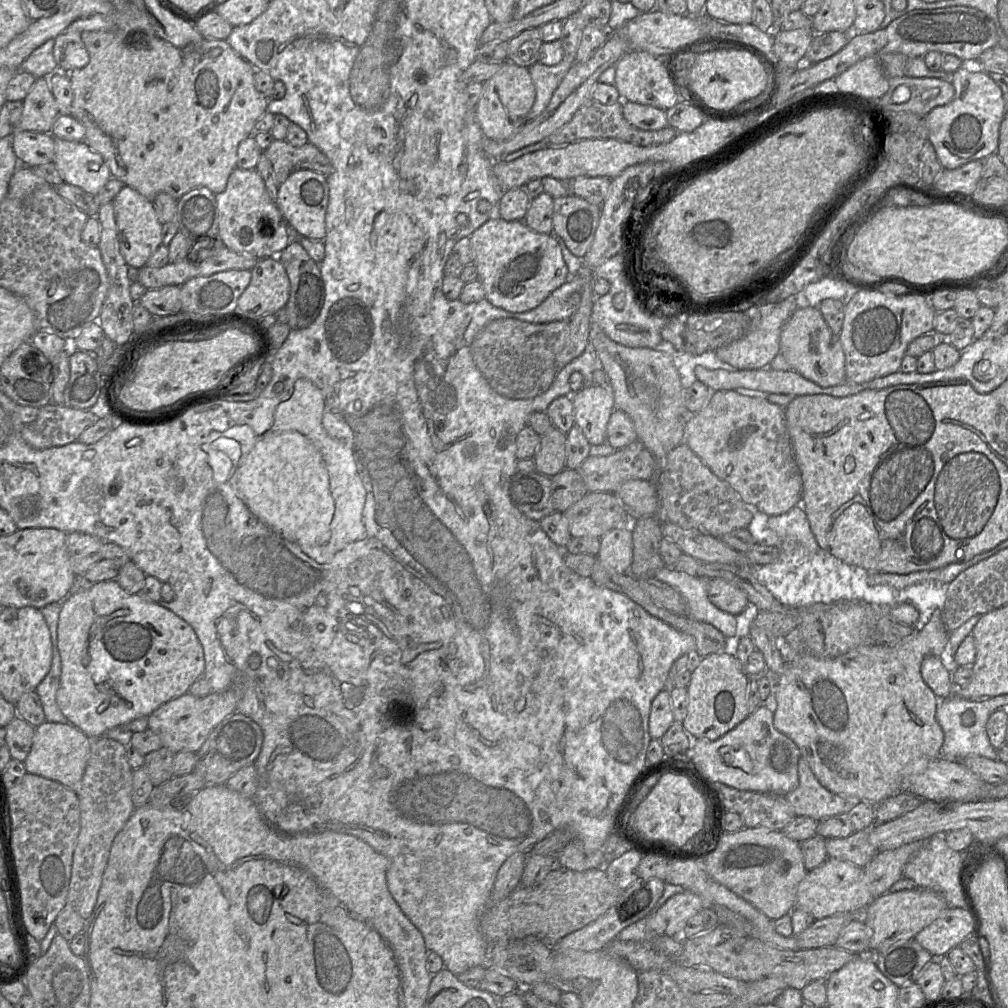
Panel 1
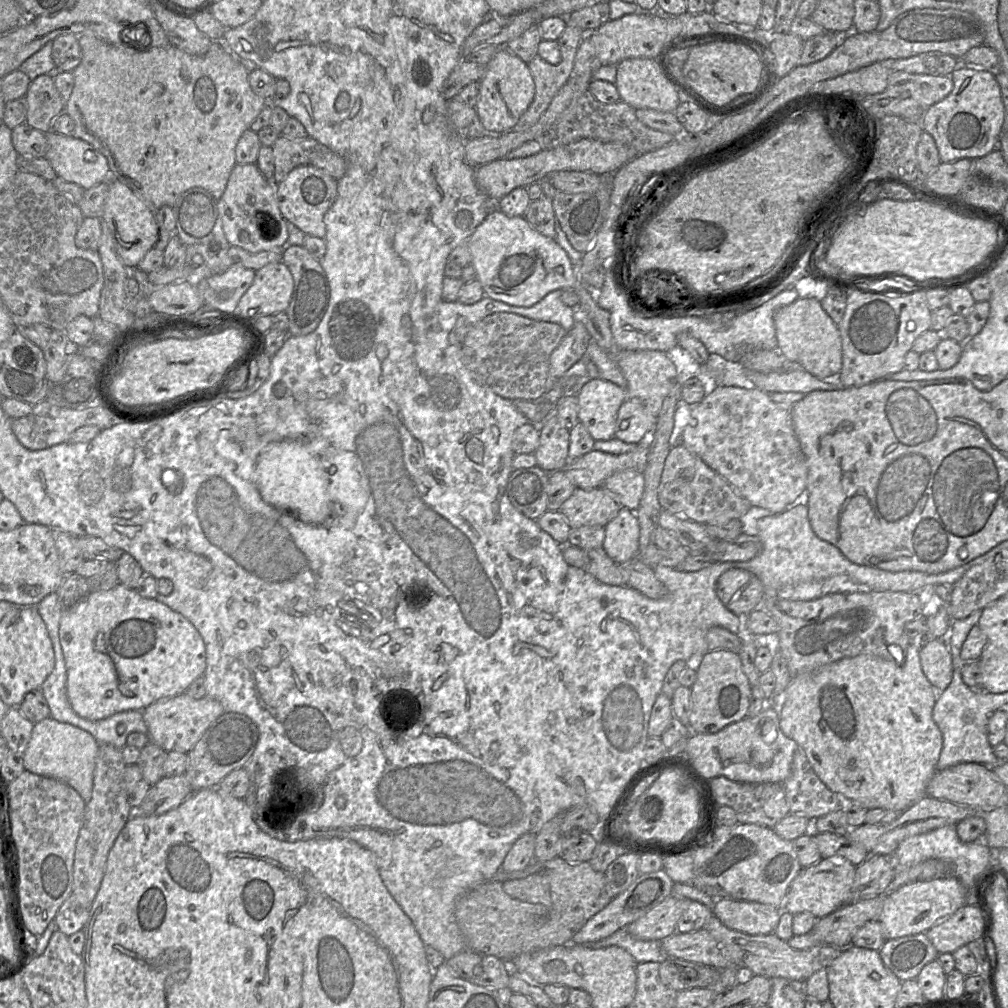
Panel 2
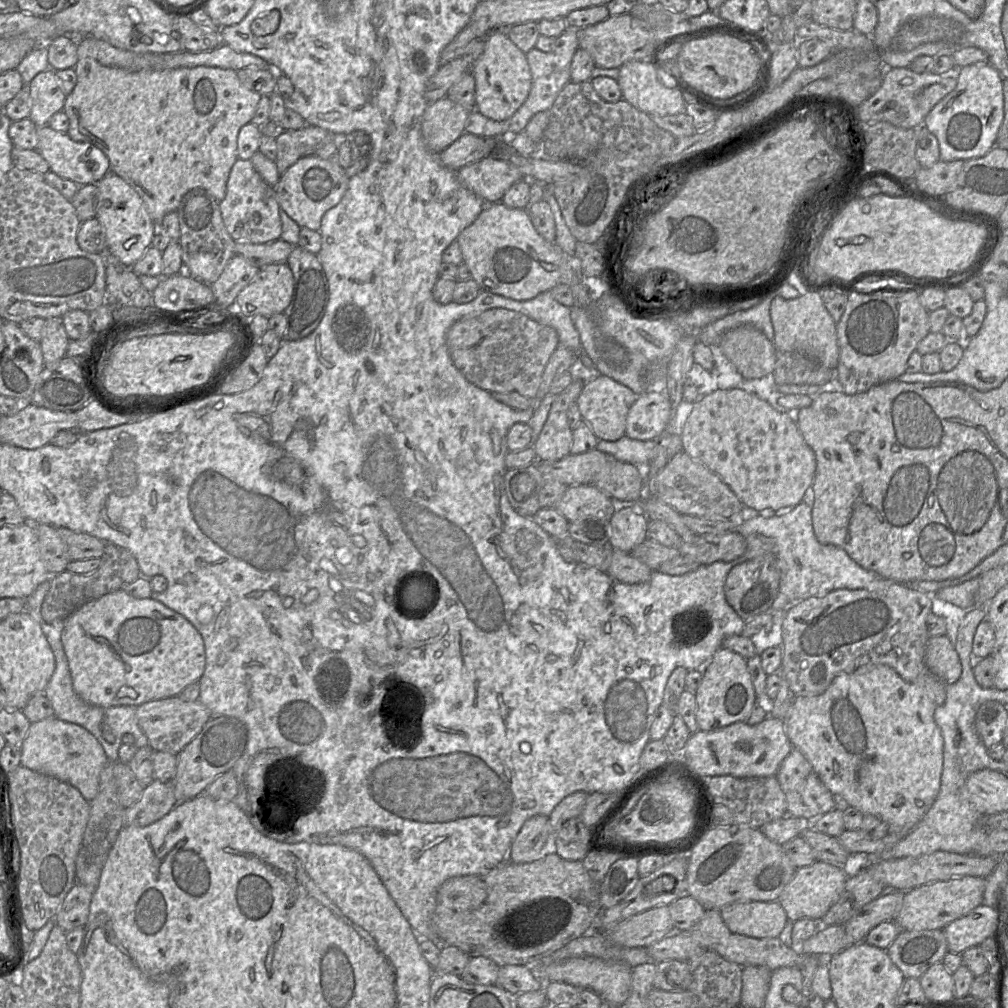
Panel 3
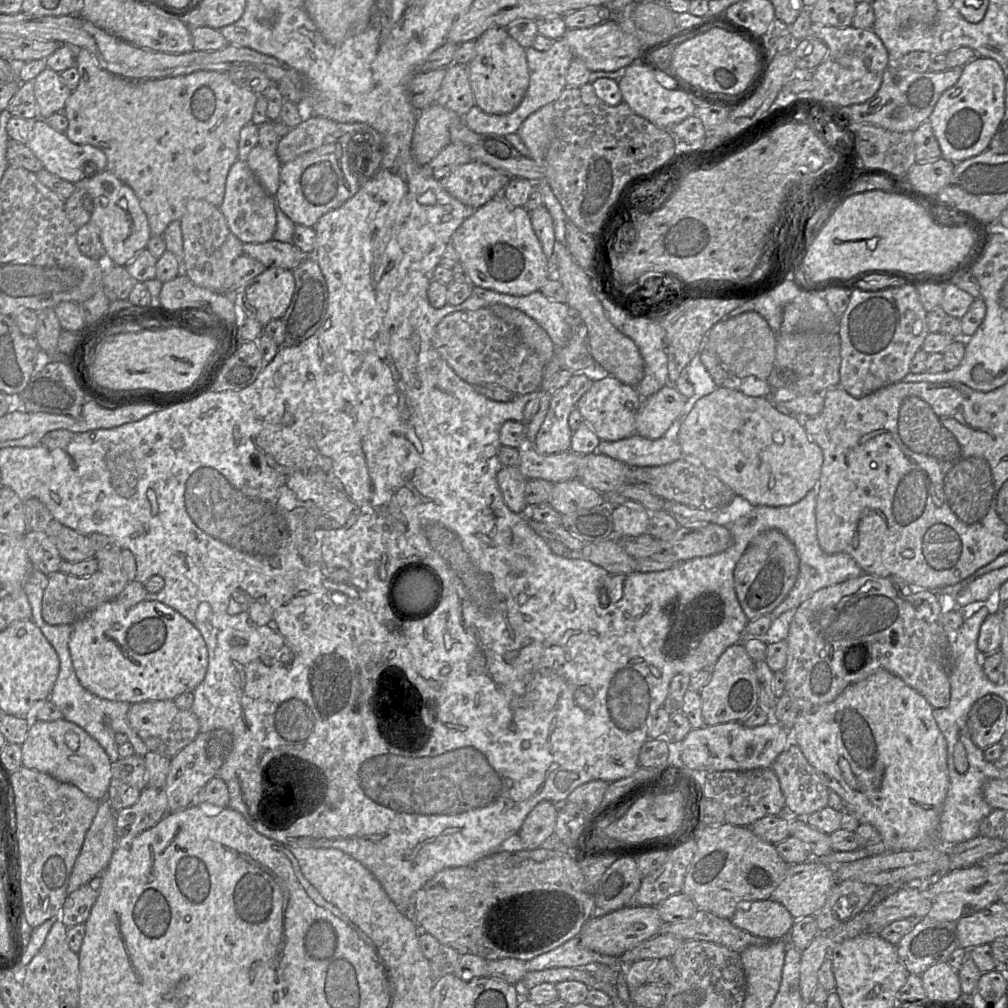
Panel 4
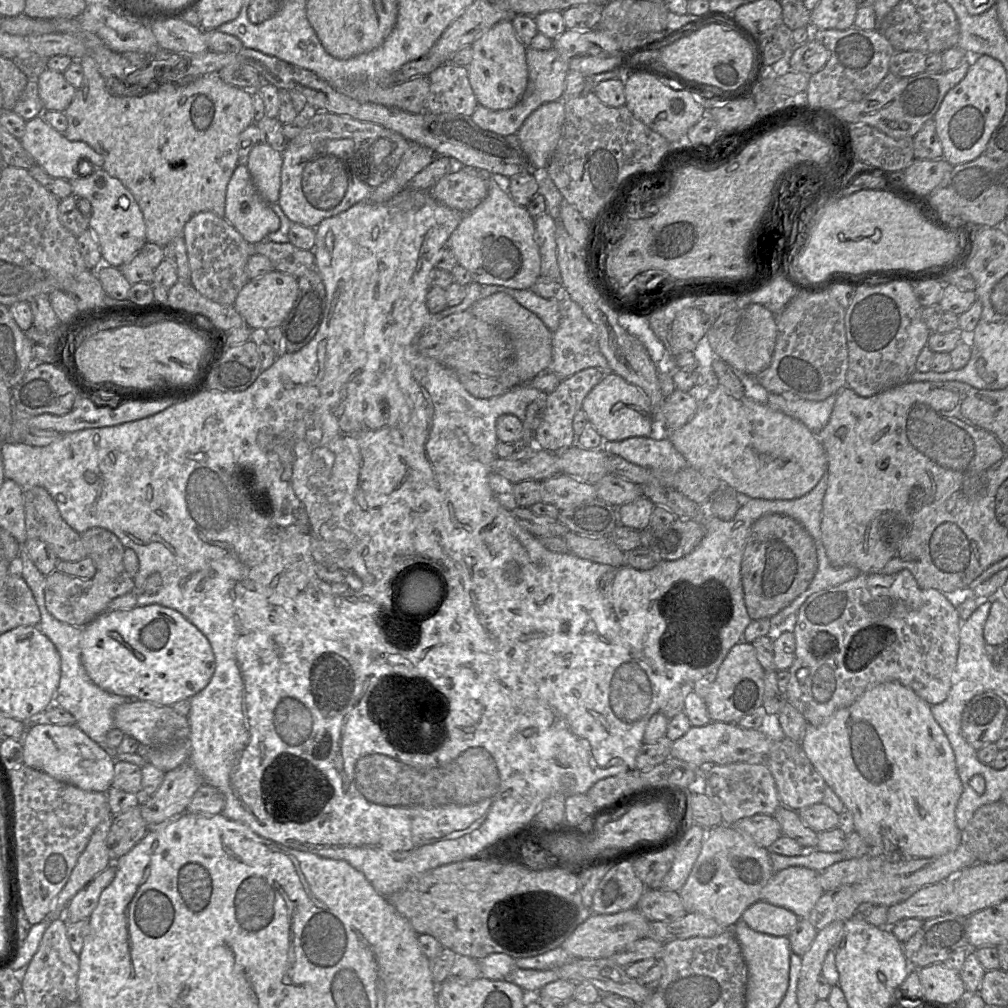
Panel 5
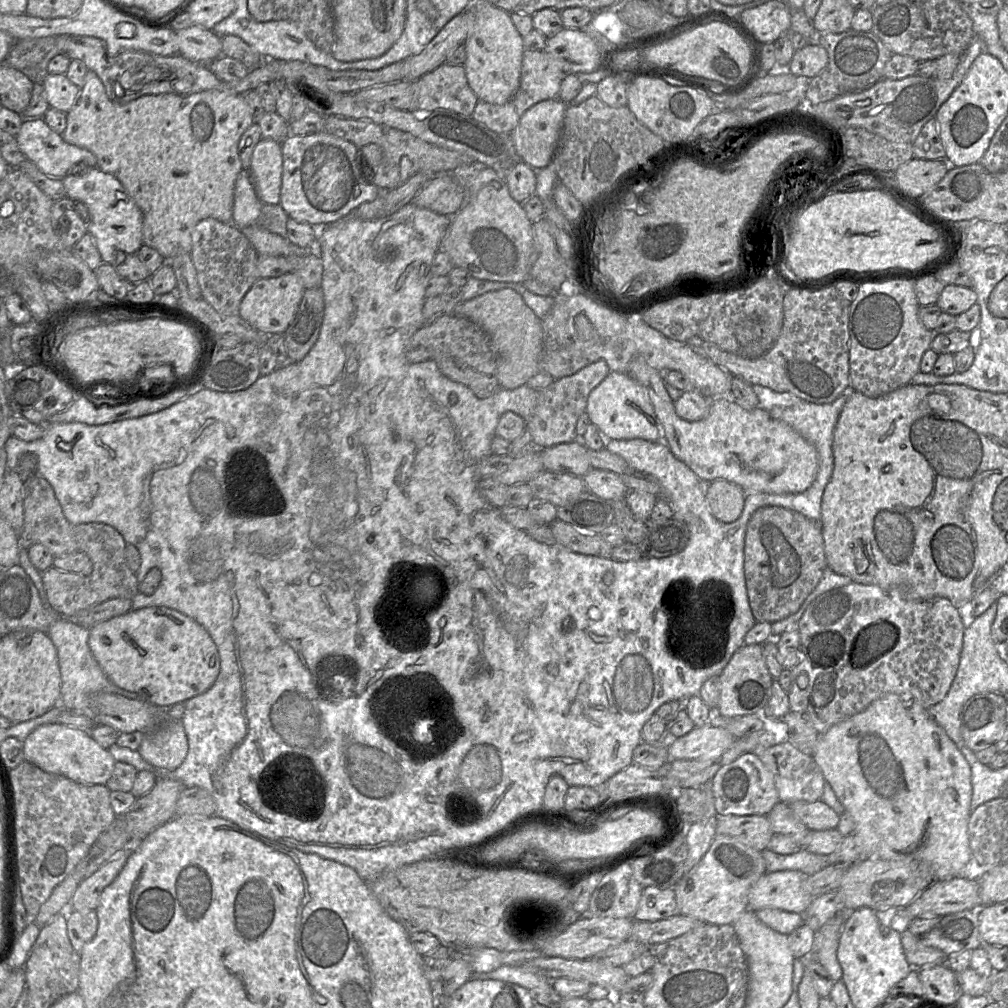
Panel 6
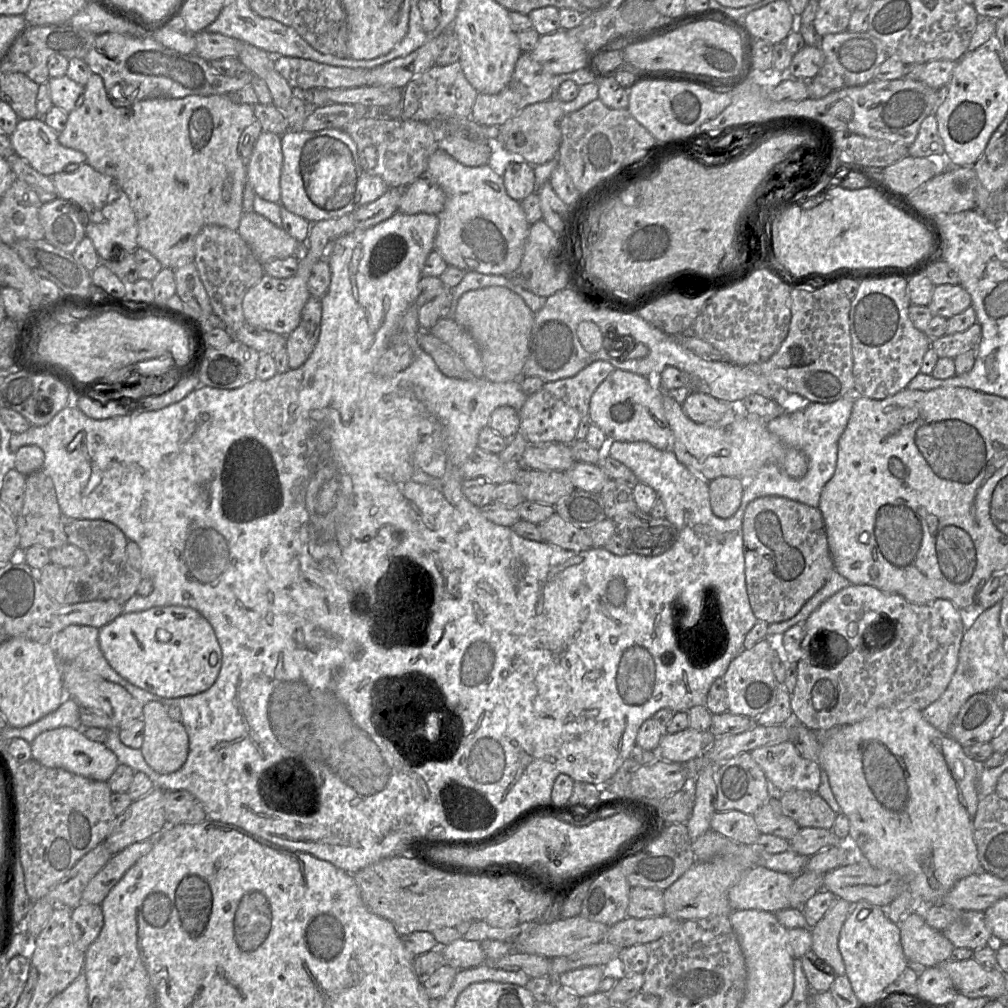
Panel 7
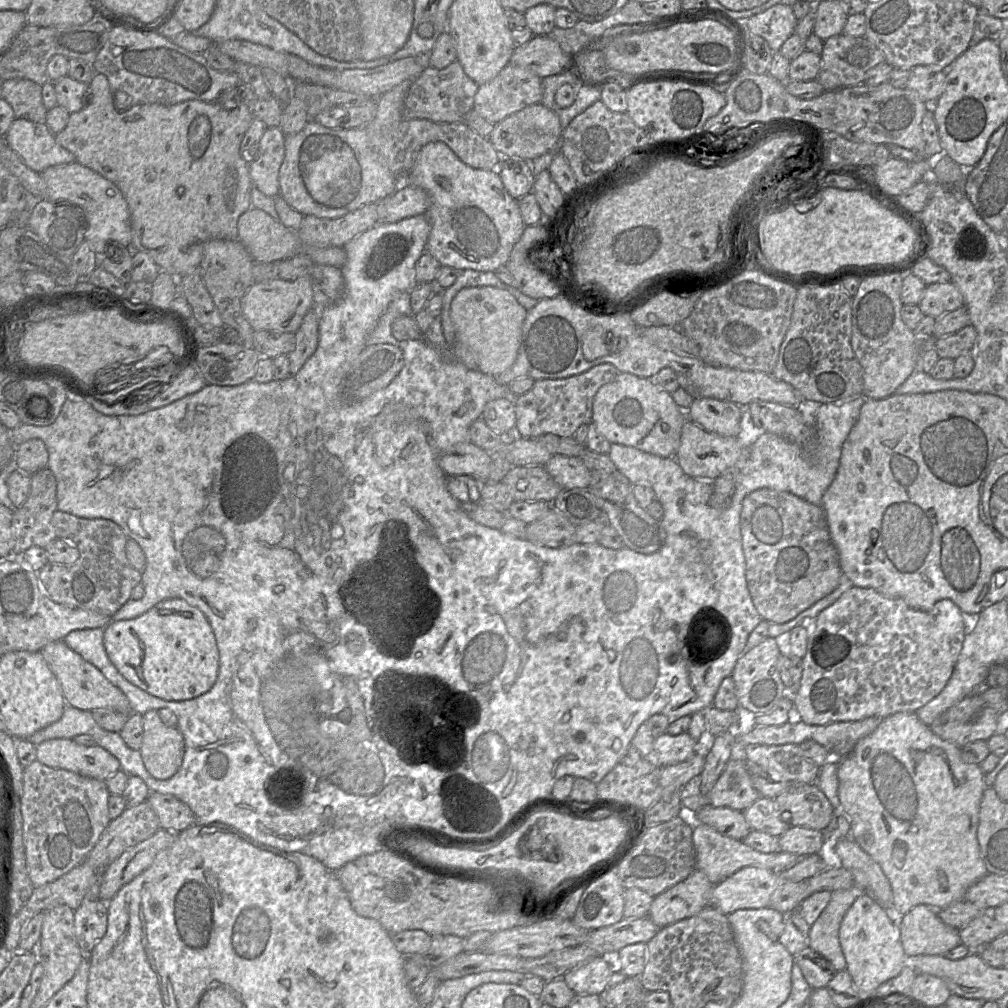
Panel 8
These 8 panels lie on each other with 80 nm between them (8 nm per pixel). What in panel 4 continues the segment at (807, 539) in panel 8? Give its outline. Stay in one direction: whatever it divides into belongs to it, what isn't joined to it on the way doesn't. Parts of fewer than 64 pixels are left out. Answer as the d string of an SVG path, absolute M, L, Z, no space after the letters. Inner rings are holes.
M779 530L758 534L735 565L735 592L749 621L769 615L793 588L799 573L799 557L792 542Z

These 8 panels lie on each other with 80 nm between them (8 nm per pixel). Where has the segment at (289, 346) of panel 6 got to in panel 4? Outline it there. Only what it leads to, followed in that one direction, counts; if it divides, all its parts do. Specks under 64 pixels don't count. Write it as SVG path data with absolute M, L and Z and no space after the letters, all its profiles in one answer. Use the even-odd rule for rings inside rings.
M307 256L292 272L295 278L295 291L282 317L286 346L296 346L311 337L321 325L328 307L327 283L313 256Z

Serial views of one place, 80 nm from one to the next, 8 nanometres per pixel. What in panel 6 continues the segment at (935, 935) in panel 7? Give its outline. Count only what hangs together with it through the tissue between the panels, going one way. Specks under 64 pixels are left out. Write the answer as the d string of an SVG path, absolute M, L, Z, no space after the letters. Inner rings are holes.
M908 929L901 933L901 944L911 970L919 971L921 967L946 964L947 955L940 949L922 944L921 937Z

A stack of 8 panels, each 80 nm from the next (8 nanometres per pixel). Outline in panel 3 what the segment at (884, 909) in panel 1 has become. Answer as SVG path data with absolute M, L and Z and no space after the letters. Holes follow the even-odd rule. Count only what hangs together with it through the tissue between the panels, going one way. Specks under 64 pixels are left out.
M961 876L914 887L904 892L903 904L895 923L905 931L943 929L983 903L985 877Z

